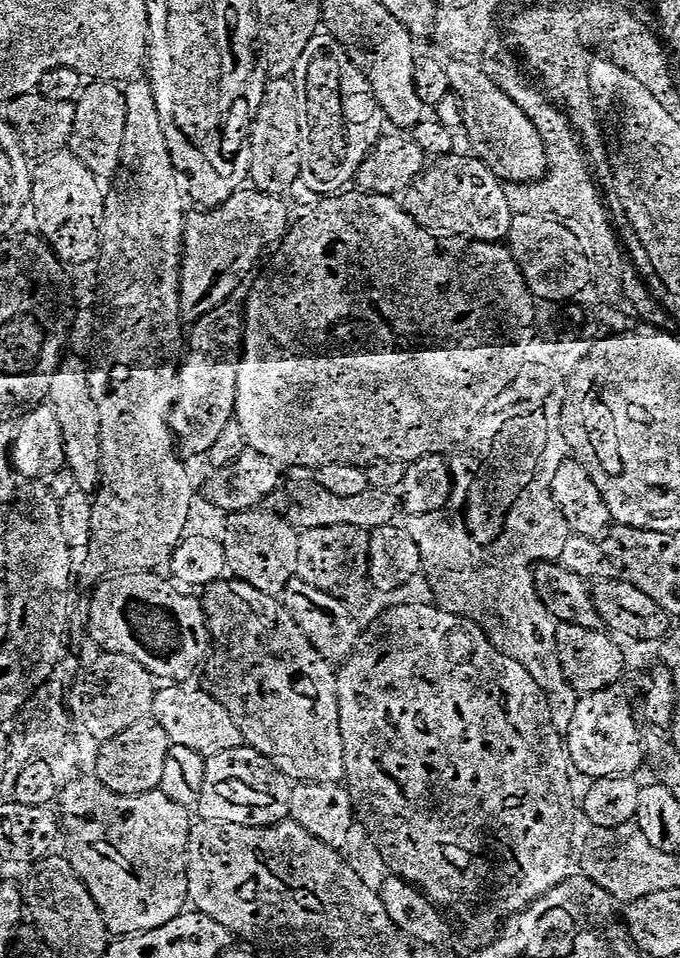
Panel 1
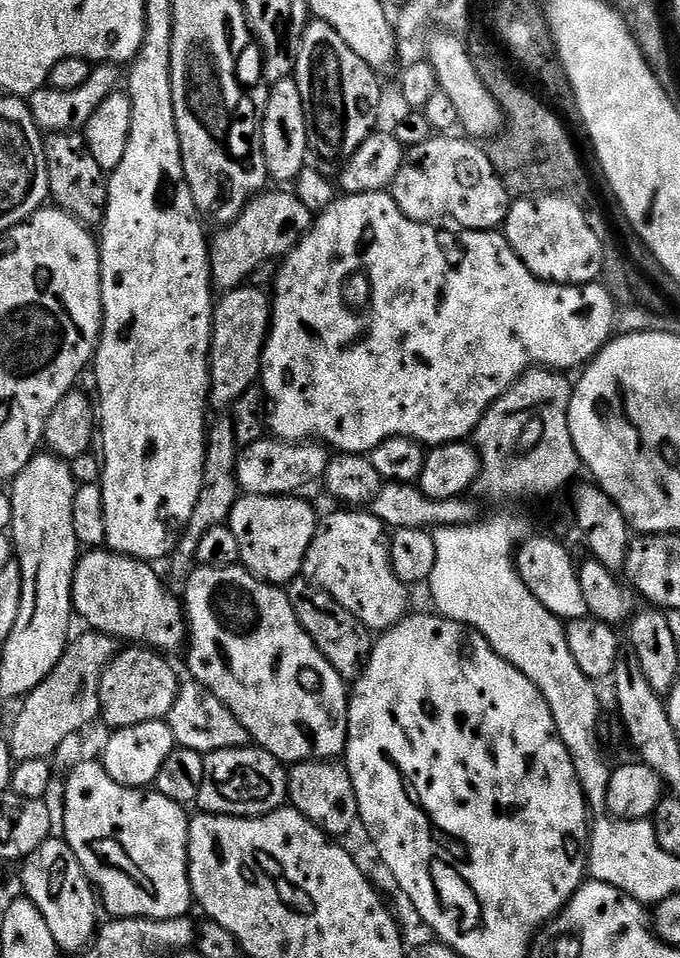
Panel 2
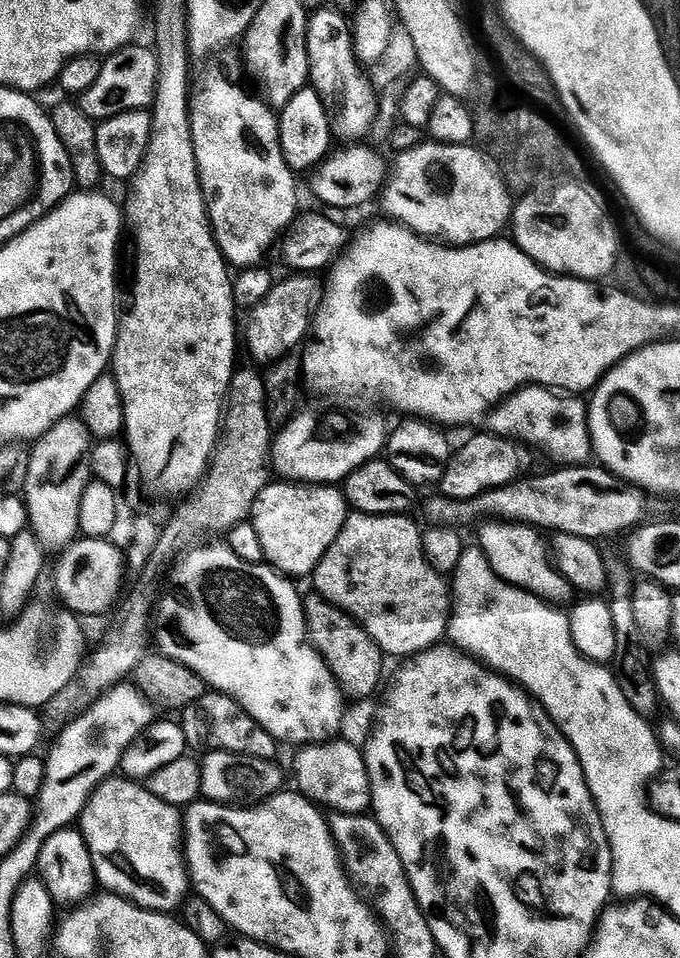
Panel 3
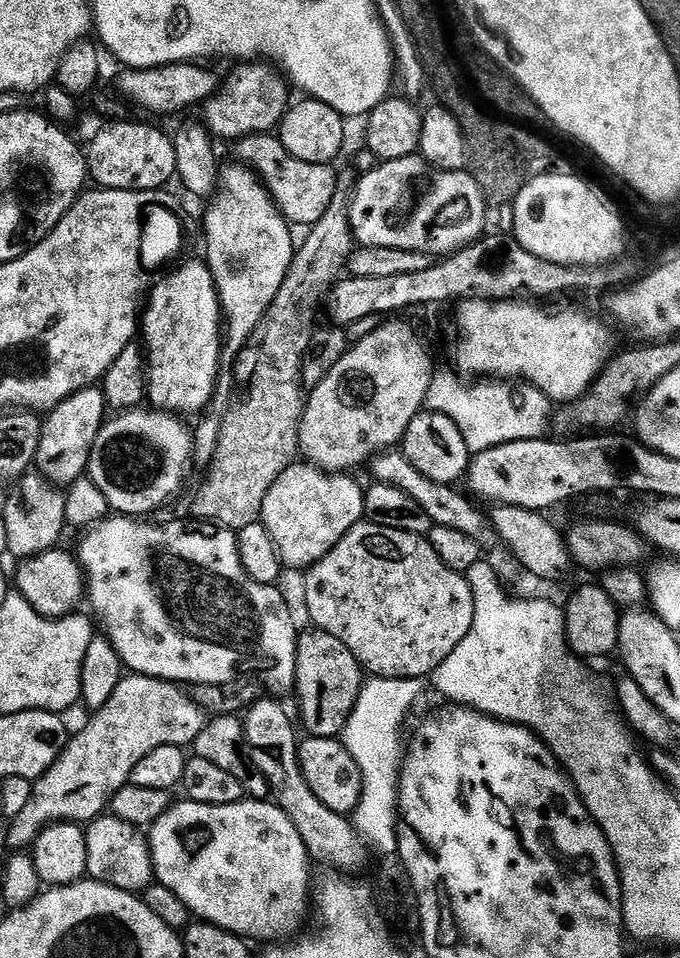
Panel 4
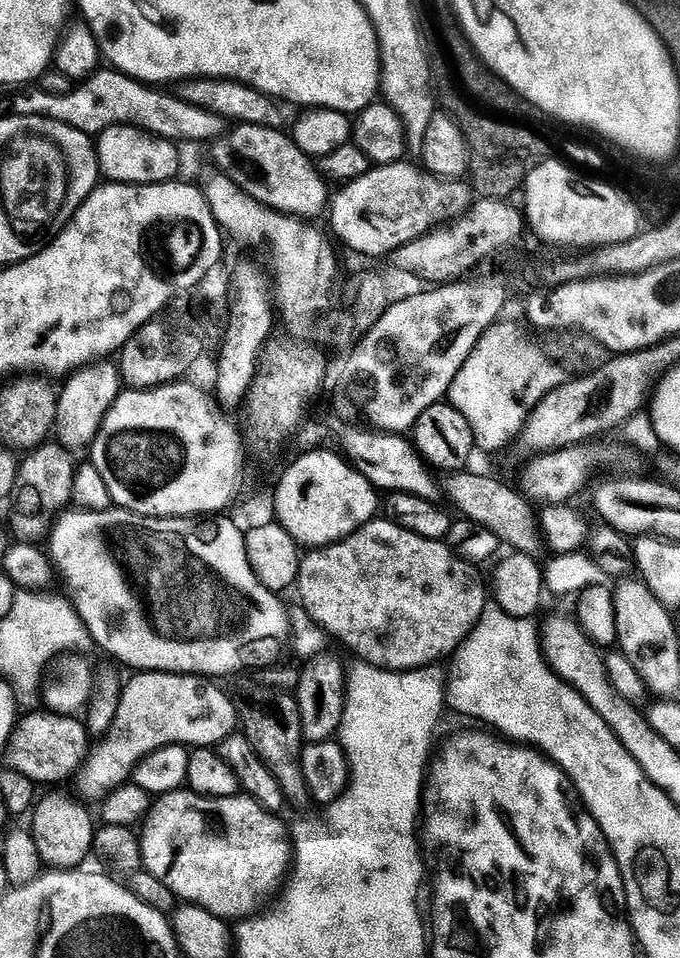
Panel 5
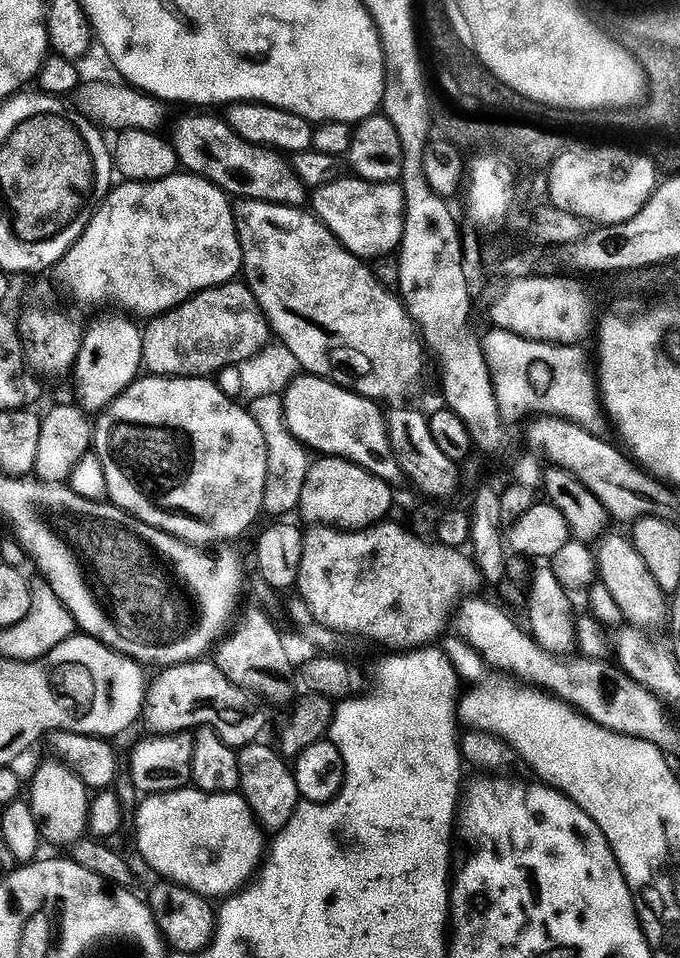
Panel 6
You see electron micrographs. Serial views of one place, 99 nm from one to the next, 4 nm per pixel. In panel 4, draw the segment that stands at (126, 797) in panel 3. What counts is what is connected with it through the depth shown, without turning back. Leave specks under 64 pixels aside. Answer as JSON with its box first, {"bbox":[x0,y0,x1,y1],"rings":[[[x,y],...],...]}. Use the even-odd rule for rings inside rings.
{"bbox":[86,814,154,894],"rings":[[[101,814],[86,828],[87,875],[133,894],[148,888],[154,880],[150,840],[139,827],[113,814]]]}

